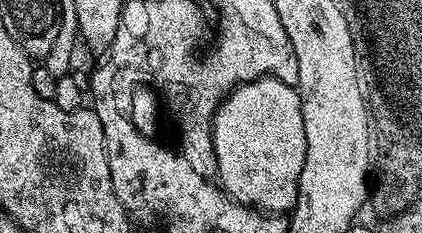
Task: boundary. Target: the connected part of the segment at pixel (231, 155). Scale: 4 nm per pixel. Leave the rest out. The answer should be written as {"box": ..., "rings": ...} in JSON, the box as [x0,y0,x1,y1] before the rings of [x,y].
{"box":[213,76,307,214],"rings":[[[273,76],[242,83],[229,92],[213,118],[213,152],[218,182],[233,201],[270,214],[290,212],[297,204],[299,177],[307,153],[300,92],[292,84]]]}

